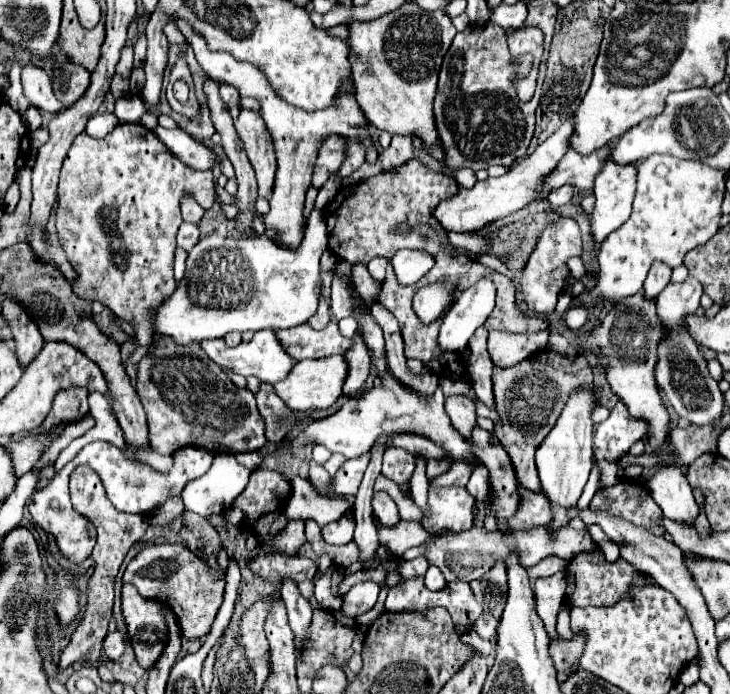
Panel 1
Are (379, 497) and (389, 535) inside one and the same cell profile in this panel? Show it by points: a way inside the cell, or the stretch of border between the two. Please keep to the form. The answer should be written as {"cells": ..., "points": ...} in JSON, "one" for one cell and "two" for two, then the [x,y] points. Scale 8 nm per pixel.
{"cells":"two","points":[[374,516],[378,517],[379,521],[382,522],[382,524],[385,524],[386,526],[395,526],[401,520]]}

